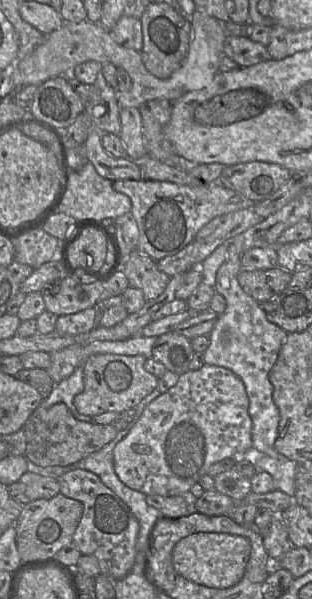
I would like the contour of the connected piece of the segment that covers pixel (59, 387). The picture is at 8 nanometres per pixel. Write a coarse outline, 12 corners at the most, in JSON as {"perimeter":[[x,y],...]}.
{"perimeter":[[83,366],[54,385],[39,407],[64,403],[76,419],[93,423],[79,413],[74,397],[83,389]]}

